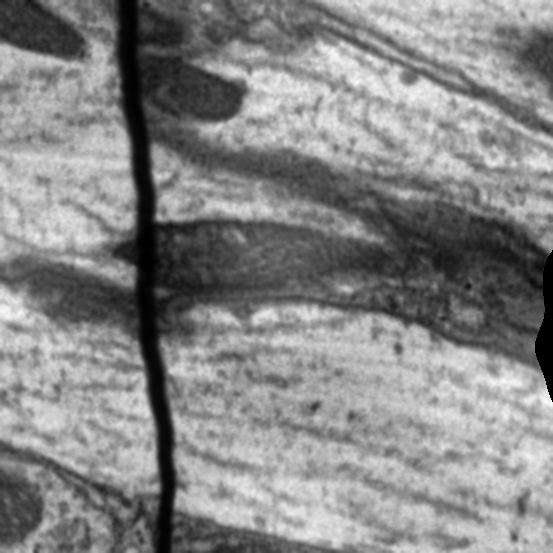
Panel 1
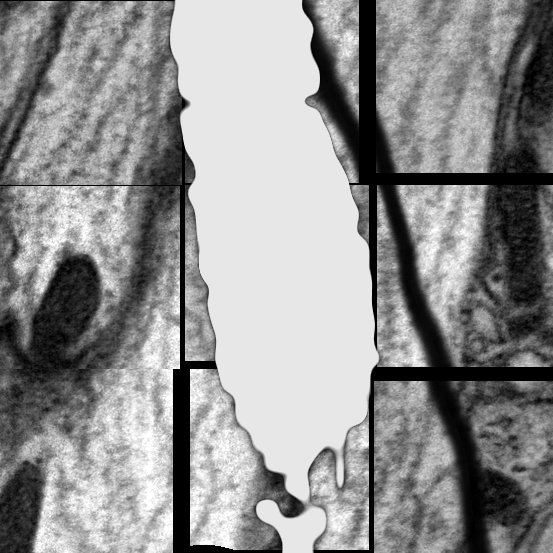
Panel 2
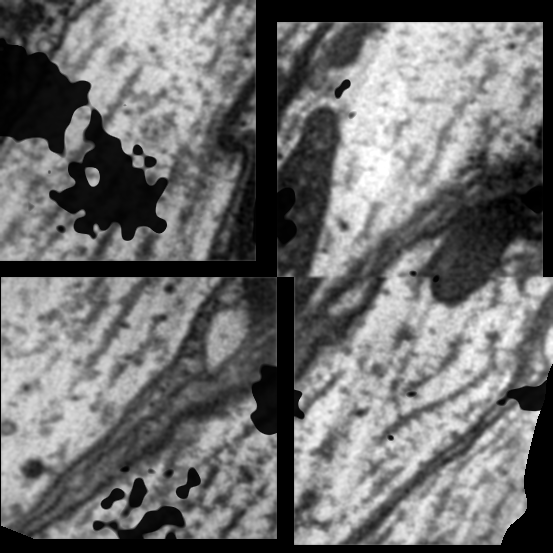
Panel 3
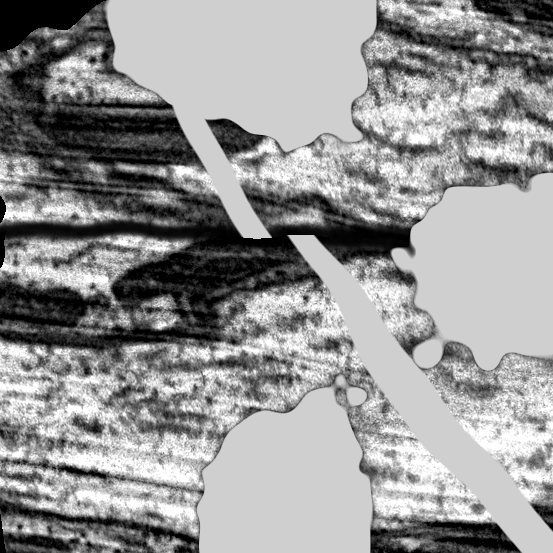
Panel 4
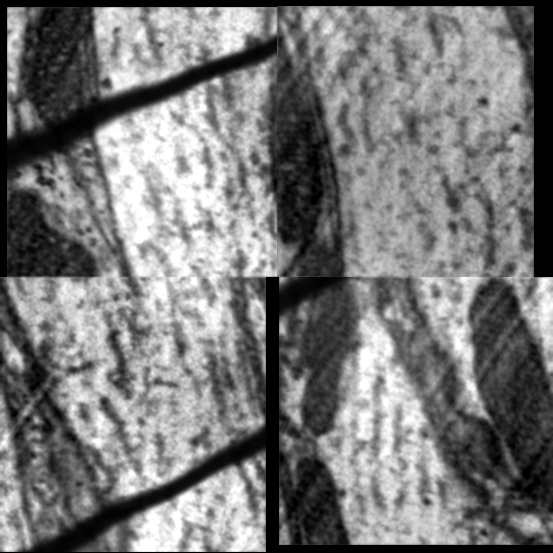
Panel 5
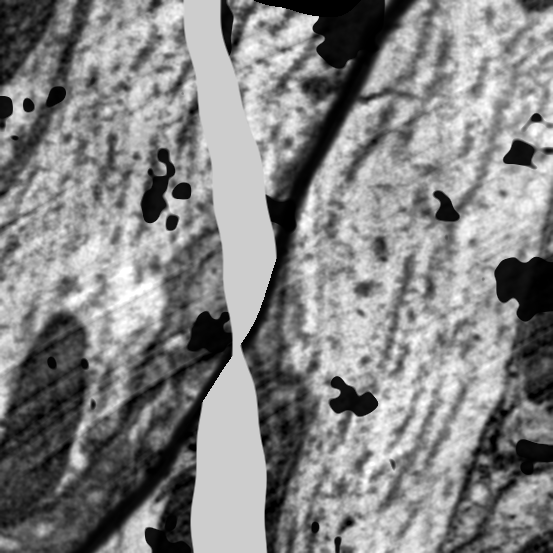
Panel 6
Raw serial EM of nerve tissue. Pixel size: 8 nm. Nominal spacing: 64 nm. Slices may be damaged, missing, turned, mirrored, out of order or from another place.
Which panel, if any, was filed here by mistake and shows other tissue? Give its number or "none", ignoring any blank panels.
none

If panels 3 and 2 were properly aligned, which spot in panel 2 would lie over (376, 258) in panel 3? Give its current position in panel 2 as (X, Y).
(142, 311)

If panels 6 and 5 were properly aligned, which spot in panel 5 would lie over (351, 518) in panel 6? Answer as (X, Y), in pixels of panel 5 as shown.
(207, 231)

